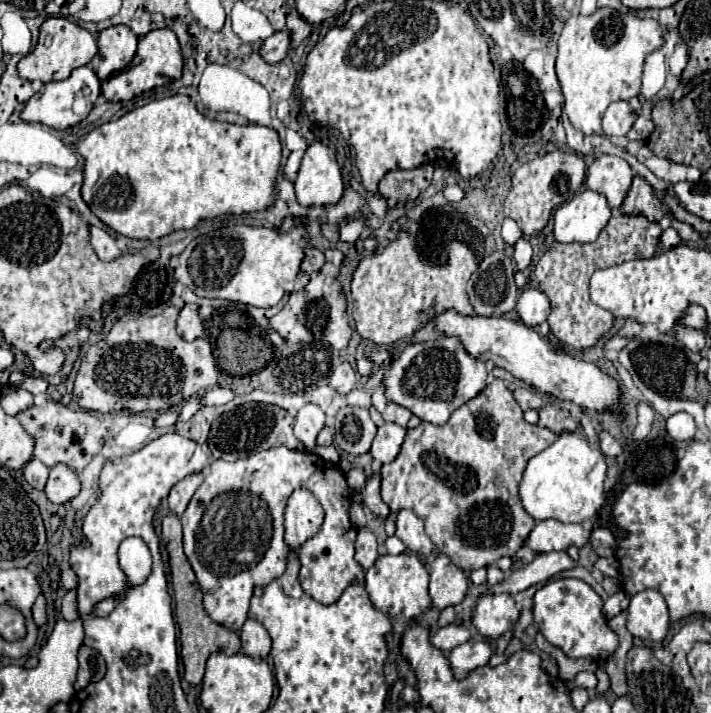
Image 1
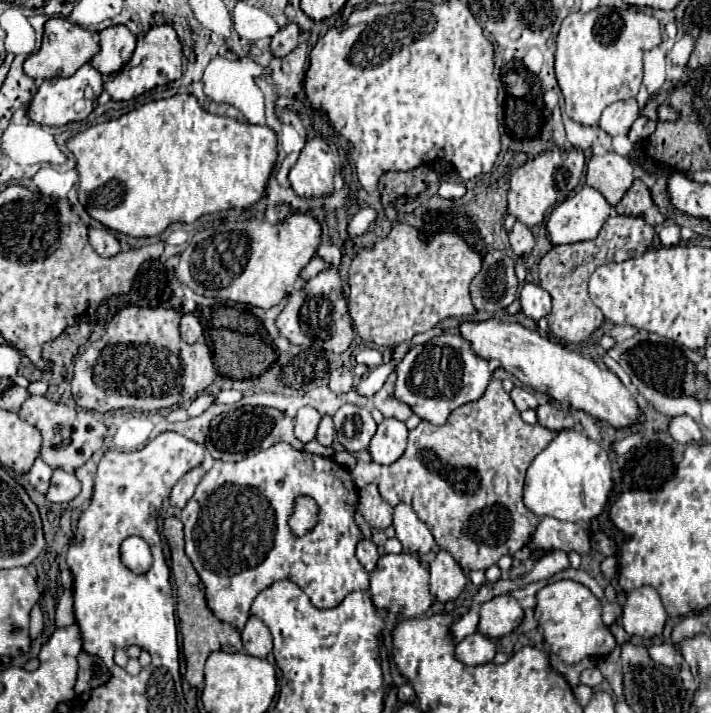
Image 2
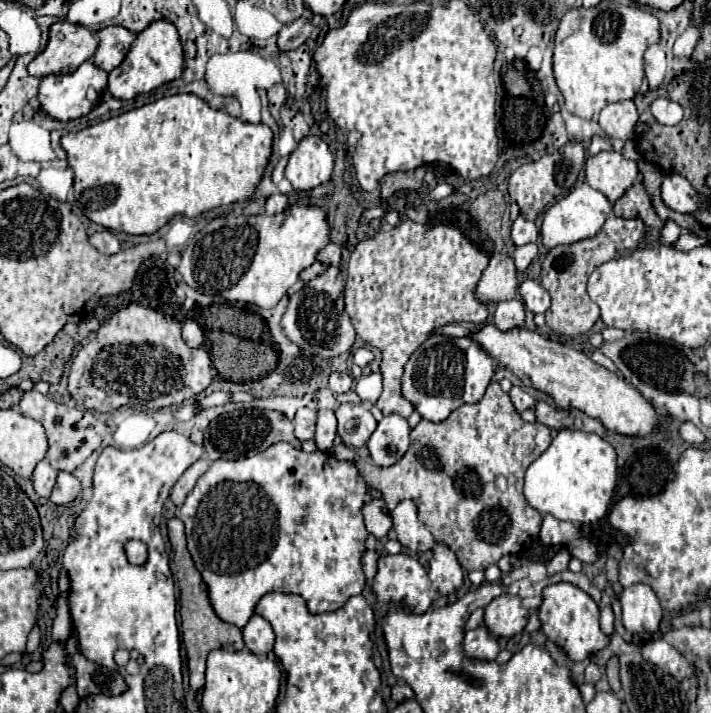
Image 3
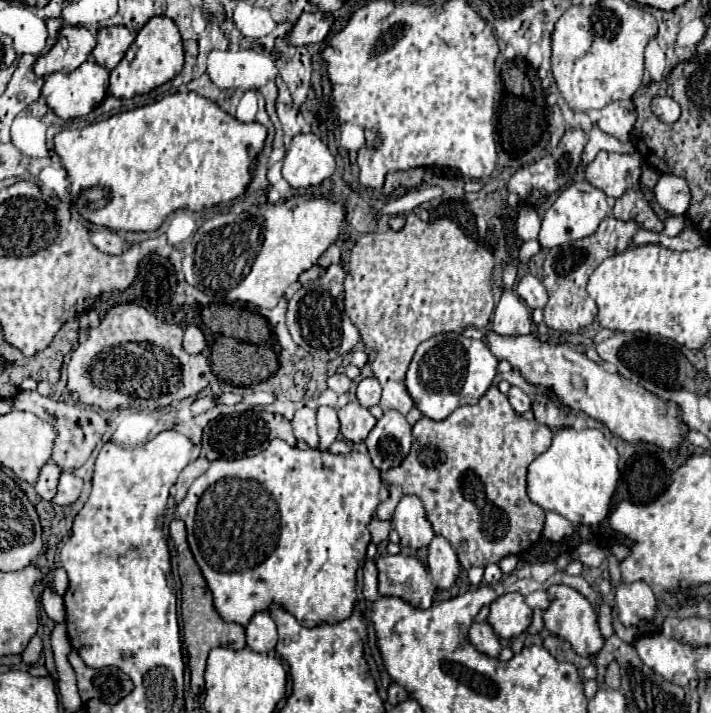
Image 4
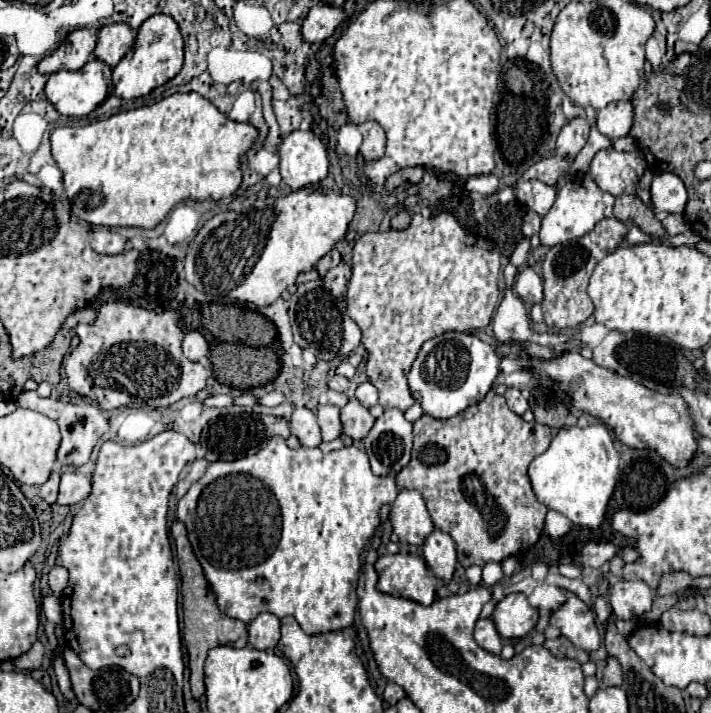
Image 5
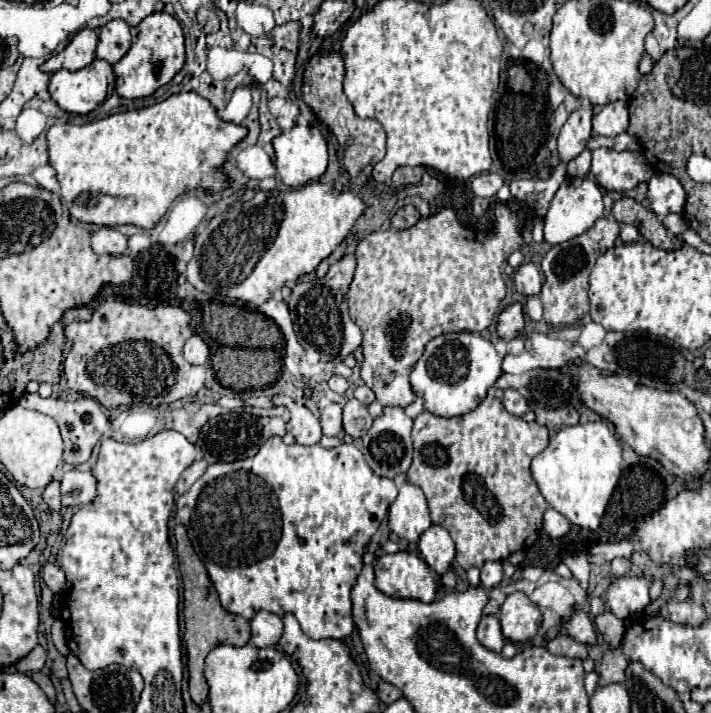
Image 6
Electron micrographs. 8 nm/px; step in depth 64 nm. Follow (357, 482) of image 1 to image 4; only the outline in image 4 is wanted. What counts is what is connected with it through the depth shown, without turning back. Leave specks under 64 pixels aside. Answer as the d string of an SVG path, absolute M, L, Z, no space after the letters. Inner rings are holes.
M496 386L480 398L474 406L460 406L446 420L430 420L422 416L414 424L414 442L408 458L398 466L382 474L382 480L390 484L390 498L378 506L378 518L390 520L398 500L406 494L416 494L426 510L428 520L436 534L450 540L452 548L458 554L462 568L486 566L500 562L504 556L520 554L524 548L530 548L542 532L544 510L534 504L526 492L526 470L534 458L548 450L552 442L552 430L536 420L524 420L514 412L508 398L500 394Z

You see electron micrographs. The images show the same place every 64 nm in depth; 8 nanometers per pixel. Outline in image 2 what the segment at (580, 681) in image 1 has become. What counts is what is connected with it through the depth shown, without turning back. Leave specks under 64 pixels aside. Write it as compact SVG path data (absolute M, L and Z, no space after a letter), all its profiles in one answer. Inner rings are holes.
M588 668L588 670L582 672L580 680L582 680L582 684L594 688L594 686L598 686L598 684L604 680L604 676L602 676L602 672L600 672L598 668Z

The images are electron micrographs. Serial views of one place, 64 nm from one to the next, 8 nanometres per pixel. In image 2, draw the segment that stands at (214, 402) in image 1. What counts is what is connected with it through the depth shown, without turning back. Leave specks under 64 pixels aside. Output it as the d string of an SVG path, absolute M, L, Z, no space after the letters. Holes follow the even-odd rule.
M222 390L216 395L216 403L220 404L230 404L235 403L243 397L241 392L237 390Z

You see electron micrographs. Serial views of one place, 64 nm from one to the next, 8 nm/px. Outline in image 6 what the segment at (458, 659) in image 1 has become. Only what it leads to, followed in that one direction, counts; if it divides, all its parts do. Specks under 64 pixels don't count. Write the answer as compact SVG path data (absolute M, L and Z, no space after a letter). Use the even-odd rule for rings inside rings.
M482 616L480 624L478 624L478 640L482 646L486 646L488 650L494 652L502 652L504 646L504 636L502 636L502 628L500 628L500 620L496 616Z

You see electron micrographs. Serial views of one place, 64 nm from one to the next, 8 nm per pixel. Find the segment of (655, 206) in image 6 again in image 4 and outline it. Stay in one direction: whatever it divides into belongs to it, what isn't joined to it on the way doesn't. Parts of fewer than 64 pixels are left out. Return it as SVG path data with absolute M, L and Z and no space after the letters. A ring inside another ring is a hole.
M662 174L654 186L656 202L670 214L684 214L690 204L690 188L684 178L674 174Z

